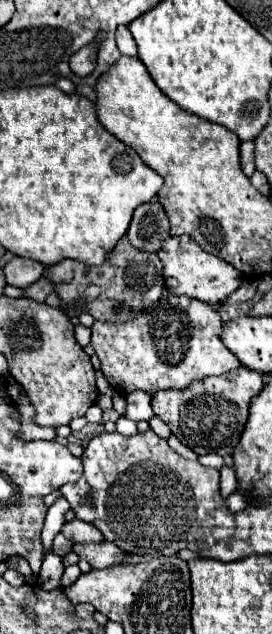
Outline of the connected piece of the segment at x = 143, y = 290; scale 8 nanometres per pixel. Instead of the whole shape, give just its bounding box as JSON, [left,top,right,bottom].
[47,236,165,322]

